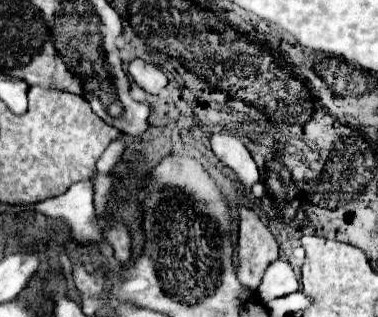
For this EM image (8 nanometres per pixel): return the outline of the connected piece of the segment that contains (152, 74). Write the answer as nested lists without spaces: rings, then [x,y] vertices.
[[[139,58],[129,64],[129,74],[137,82],[137,86],[141,86],[149,94],[159,94],[167,86],[167,76],[157,66],[147,64]]]

